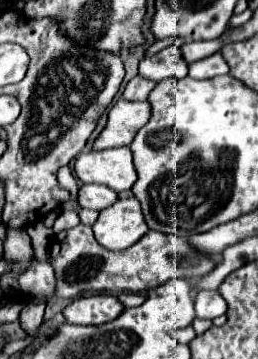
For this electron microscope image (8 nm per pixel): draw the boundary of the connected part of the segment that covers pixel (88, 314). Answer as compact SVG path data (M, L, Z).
M95 294L95 296L83 296L73 300L65 310L63 316L69 324L79 326L99 326L115 320L125 306L117 300L117 296L111 294Z

